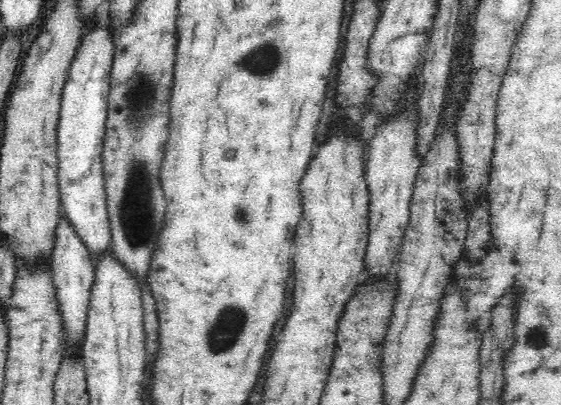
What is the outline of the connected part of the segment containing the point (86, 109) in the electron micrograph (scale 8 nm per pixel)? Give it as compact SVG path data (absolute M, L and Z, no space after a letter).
M96 18L95 30L84 35L84 41L81 41L76 54L73 55L62 93L57 135L61 212L73 226L94 265L99 264L99 259L107 253L112 242L106 206L102 147L108 114L108 91L114 60L114 41L110 25L107 23L103 25Z

